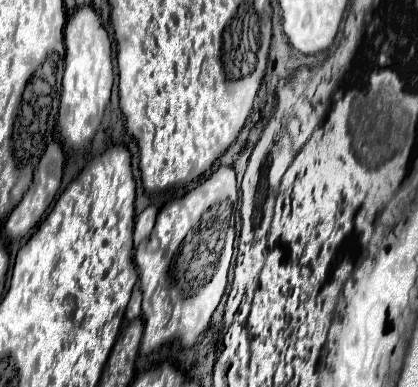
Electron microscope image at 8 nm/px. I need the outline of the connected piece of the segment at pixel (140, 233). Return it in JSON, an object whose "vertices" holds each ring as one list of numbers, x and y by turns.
{"vertices":[[148,206,144,212,140,212,136,216,136,228,134,228,134,246,138,246,142,240,146,240,154,228,154,220,156,220,158,208,156,206]]}

